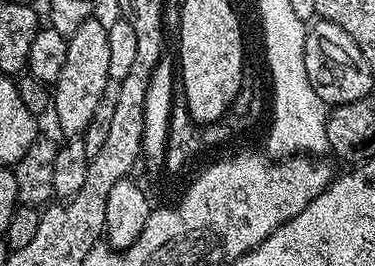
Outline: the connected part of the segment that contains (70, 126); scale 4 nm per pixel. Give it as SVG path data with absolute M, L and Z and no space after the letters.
M90 16L67 38L65 67L61 67L61 75L53 86L53 114L67 139L82 135L85 127L89 127L89 119L93 119L93 110L109 80L109 35L107 25L97 17Z

